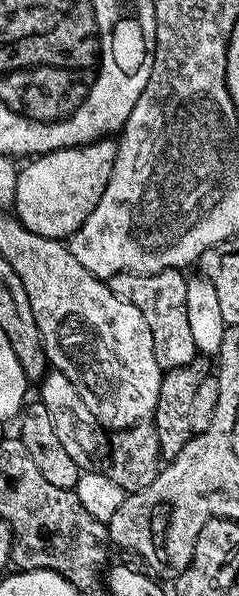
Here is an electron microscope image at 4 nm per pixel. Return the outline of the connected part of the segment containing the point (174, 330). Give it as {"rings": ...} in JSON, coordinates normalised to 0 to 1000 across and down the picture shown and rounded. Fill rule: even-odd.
{"rings":[[[753,453],[669,455],[644,461],[469,461],[456,483],[502,502],[523,502],[598,525],[649,572],[649,599],[678,619],[762,616],[828,601],[833,591],[799,565],[799,544],[782,539],[782,478],[791,468]]]}

